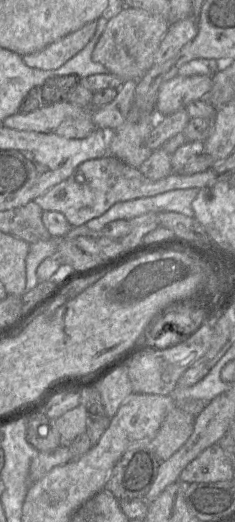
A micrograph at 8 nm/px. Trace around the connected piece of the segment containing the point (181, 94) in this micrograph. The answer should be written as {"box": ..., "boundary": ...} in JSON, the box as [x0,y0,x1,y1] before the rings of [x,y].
{"box":[156,75,213,116],"boundary":[[[176,75],[163,82],[158,90],[157,103],[156,103],[156,115],[165,116],[172,114],[180,109],[186,107],[188,103],[194,100],[205,98],[213,87],[213,79],[207,75],[191,75],[181,76]]]}

